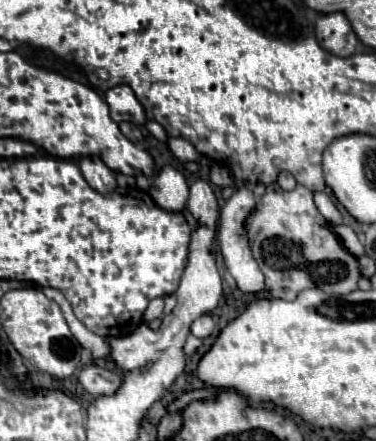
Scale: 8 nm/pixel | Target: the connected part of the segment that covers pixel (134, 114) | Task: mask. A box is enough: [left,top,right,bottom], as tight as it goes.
[107,85,145,125]

